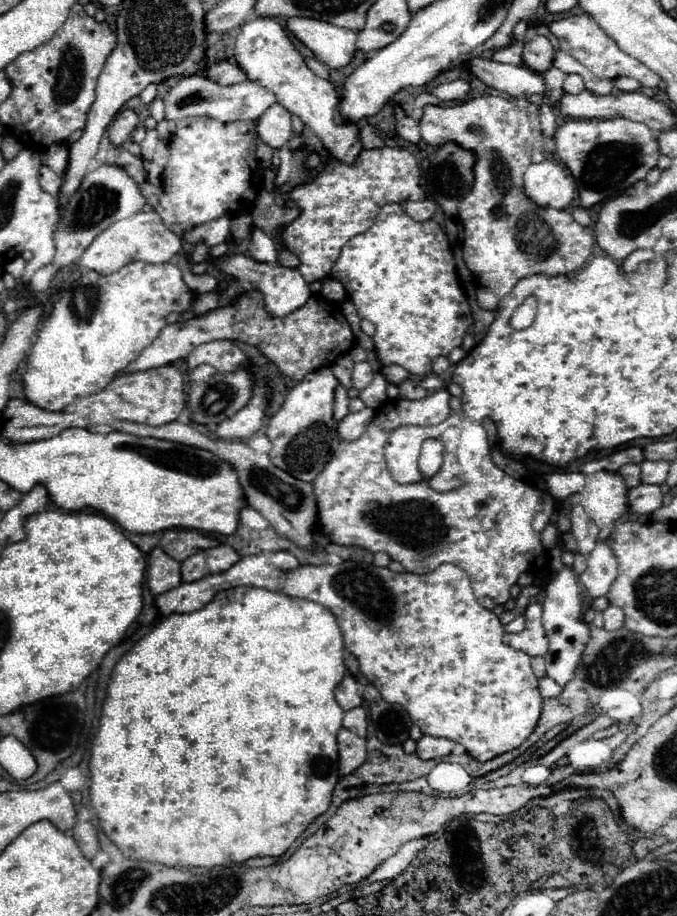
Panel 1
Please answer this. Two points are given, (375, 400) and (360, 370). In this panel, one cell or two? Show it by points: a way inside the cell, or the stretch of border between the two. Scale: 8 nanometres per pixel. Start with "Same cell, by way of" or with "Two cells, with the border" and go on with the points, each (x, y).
Two cells, with the border (360, 391), (364, 390), (366, 386), (370, 385), (370, 382), (372, 382), (372, 380), (374, 379), (376, 368)

